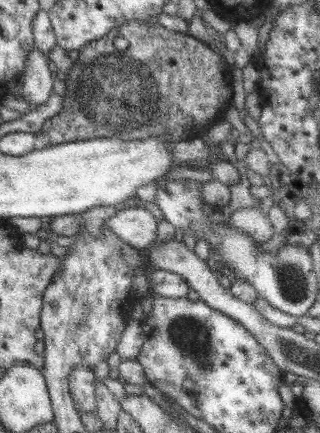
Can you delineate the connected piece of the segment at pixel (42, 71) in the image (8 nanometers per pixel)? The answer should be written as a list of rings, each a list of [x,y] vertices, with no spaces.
[[[35,46],[27,60],[27,72],[25,72],[25,84],[16,96],[28,101],[32,106],[43,106],[49,102],[53,94],[53,72],[49,68],[48,55]]]

